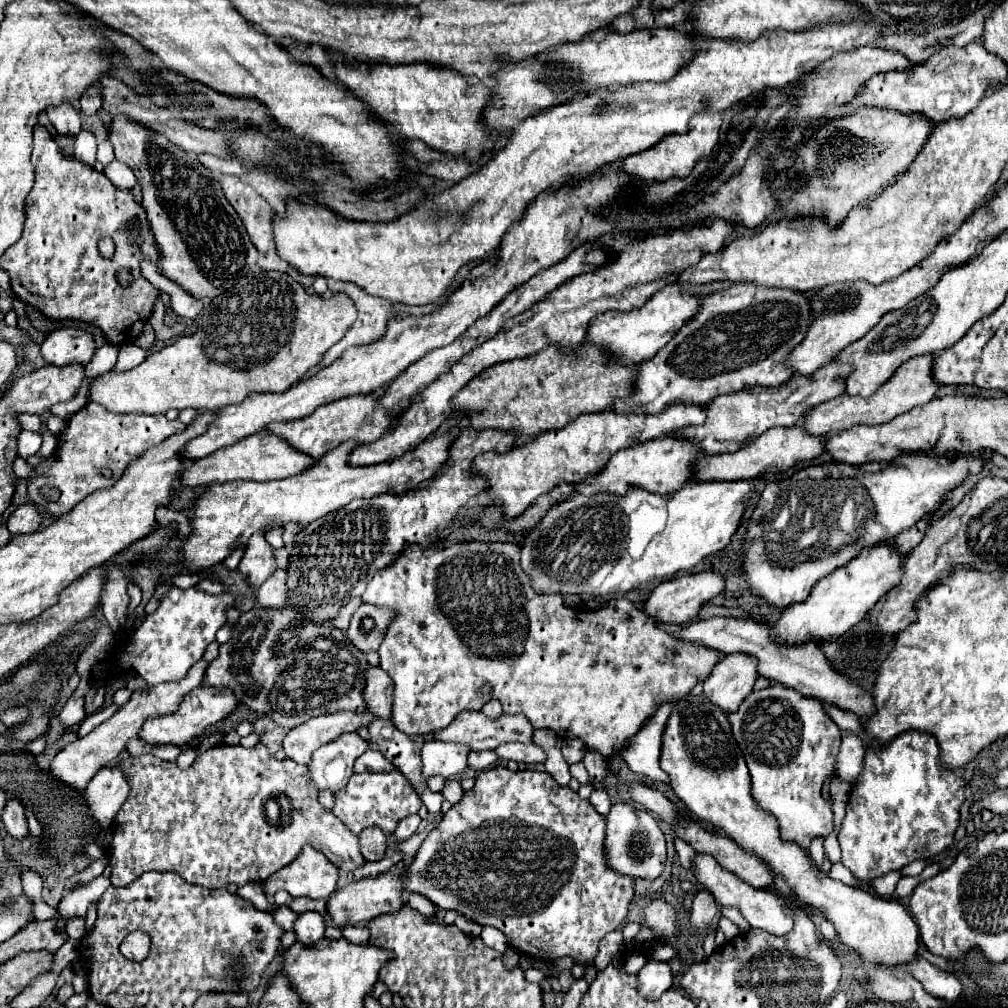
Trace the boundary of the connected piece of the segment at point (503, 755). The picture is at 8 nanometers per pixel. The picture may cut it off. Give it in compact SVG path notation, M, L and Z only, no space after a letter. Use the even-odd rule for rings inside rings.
M509 742L501 744L495 748L499 760L515 760L515 762L525 762L525 764L537 764L545 760L545 752L531 744L521 744L521 742Z

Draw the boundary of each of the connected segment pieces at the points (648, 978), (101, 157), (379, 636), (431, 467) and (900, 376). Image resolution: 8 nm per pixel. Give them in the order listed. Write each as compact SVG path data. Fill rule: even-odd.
M649 960L637 972L637 992L645 1000L657 1000L673 984L673 974L667 962Z
M109 138L101 140L101 142L99 142L99 150L97 150L97 162L101 162L101 164L105 166L105 164L109 164L113 158L115 158L115 156L113 156L113 146L109 144Z
M363 604L355 614L347 630L347 638L361 652L377 652L387 632L391 620L391 612L387 608L377 608L371 604Z
M449 436L429 438L421 442L413 452L407 452L397 460L365 468L351 468L349 454L355 444L349 440L327 452L321 460L297 476L267 482L241 480L233 484L211 484L205 494L193 500L187 512L193 534L183 544L185 566L199 570L221 564L233 550L245 546L253 532L267 534L271 526L285 526L289 522L305 526L333 510L339 510L353 498L373 498L383 492L403 494L407 490L413 490L417 484L431 478L441 468L441 462L449 456L449 442Z
M929 354L929 356L917 356L913 360L907 360L905 364L901 364L901 368L897 370L897 376L893 376L893 380L889 380L889 384L883 384L873 396L869 398L859 398L859 396L847 396L841 394L835 400L823 402L819 406L813 406L805 412L805 432L819 436L819 438L829 438L831 434L849 430L857 424L885 424L889 420L893 420L895 416L909 412L913 406L919 404L927 404L929 400L937 398L937 392L941 388L939 382L935 382L935 376L931 374L933 370L933 360L937 358L937 354Z

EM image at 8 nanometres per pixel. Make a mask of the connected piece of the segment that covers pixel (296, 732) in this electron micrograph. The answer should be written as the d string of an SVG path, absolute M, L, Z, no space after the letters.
M335 712L333 716L319 716L309 720L293 730L283 740L283 750L289 760L297 764L307 764L313 750L335 740L345 732L355 732L361 726L367 726L375 716L371 712L353 714L353 712Z

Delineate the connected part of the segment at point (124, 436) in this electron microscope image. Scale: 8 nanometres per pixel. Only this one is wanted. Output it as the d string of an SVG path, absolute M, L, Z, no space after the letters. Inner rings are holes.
M89 402L85 408L67 418L65 430L57 436L55 452L33 468L35 476L27 478L27 496L51 518L67 516L85 496L101 488L111 488L125 474L125 468L137 460L137 456L143 456L149 448L183 430L185 424L181 420L167 420L161 414L115 414ZM43 488L53 488L57 496L49 498Z

